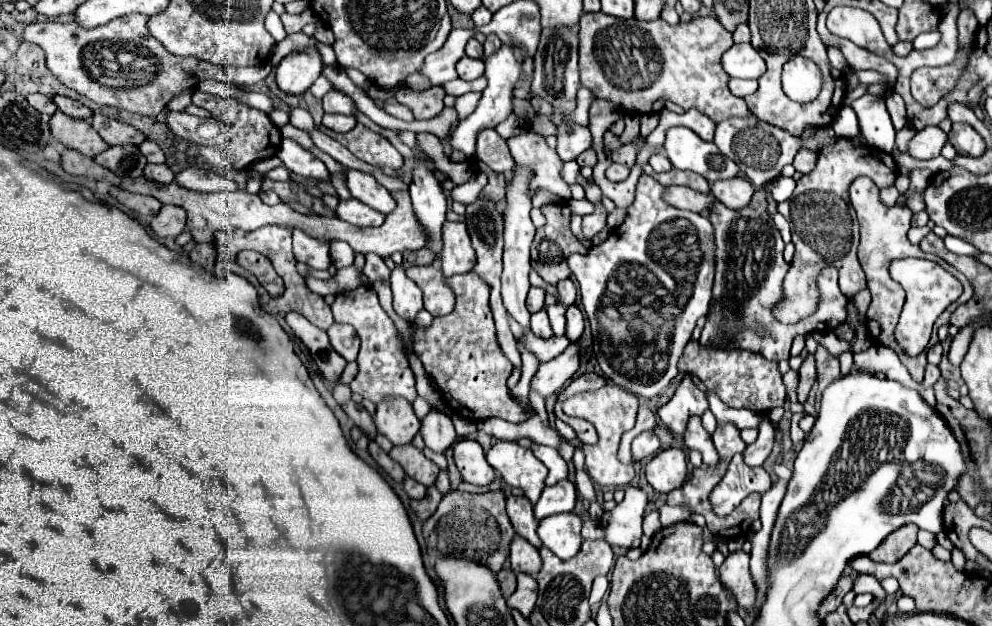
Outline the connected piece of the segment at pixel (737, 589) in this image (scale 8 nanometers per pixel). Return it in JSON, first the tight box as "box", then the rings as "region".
{"box":[720,552,756,608],"region":[[[732,552],[720,566],[720,582],[734,594],[740,608],[752,608],[756,602],[756,586],[748,570],[748,554]]]}

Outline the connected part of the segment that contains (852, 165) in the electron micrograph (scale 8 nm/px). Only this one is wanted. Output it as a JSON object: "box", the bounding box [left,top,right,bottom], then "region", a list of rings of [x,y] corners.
{"box":[778,138,898,296],"region":[[[836,138],[834,144],[824,146],[818,152],[818,162],[816,168],[802,176],[796,182],[796,188],[792,192],[792,196],[784,202],[778,204],[778,212],[790,222],[792,226],[792,242],[796,246],[794,252],[794,260],[792,260],[792,268],[796,272],[818,272],[824,266],[834,266],[840,274],[840,288],[846,296],[854,296],[860,290],[866,288],[866,280],[864,280],[864,272],[862,266],[856,258],[856,248],[858,248],[858,222],[854,216],[854,208],[848,200],[848,186],[858,178],[858,176],[874,176],[874,182],[879,189],[883,189],[894,185],[898,170],[896,170],[896,162],[892,158],[892,154],[884,154],[882,150],[876,150],[872,146],[854,146],[850,140],[842,140]]]}

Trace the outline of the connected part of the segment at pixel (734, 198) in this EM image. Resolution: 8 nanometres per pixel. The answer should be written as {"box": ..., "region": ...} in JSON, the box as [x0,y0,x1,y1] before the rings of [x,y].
{"box":[710,178,754,210],"region":[[[730,178],[730,180],[714,182],[710,186],[710,194],[716,200],[720,200],[724,206],[728,206],[732,210],[740,210],[750,204],[754,188],[746,178]]]}

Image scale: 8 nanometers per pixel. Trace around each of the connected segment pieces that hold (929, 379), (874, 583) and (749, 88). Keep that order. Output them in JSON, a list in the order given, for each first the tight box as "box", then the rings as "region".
[{"box":[922,364,940,388],"region":[[[928,364],[926,376],[924,376],[924,380],[922,380],[922,386],[924,386],[924,388],[934,388],[934,384],[936,384],[938,380],[940,380],[940,370],[938,370],[938,366]]]},{"box":[852,574,886,602],"region":[[[858,574],[852,582],[852,592],[856,594],[862,594],[862,592],[870,592],[876,596],[878,602],[884,601],[886,598],[886,592],[884,588],[880,586],[880,582],[874,578],[874,576],[868,576],[868,574]]]},{"box":[728,78,758,98],"region":[[[731,78],[729,80],[728,87],[734,96],[744,98],[758,89],[758,81],[736,80],[736,78]]]}]

